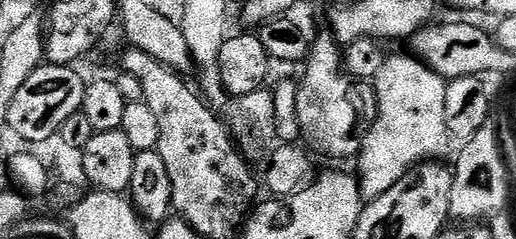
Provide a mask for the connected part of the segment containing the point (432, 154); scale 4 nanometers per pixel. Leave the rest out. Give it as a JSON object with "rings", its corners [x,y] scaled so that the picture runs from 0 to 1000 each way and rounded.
{"rings":[[[798,226],[756,230],[742,259],[721,364],[731,402],[731,485],[713,531],[700,590],[698,640],[690,657],[688,749],[700,787],[702,841],[734,828],[773,745],[812,686],[845,674],[874,603],[866,544],[866,339],[843,310]]]}

